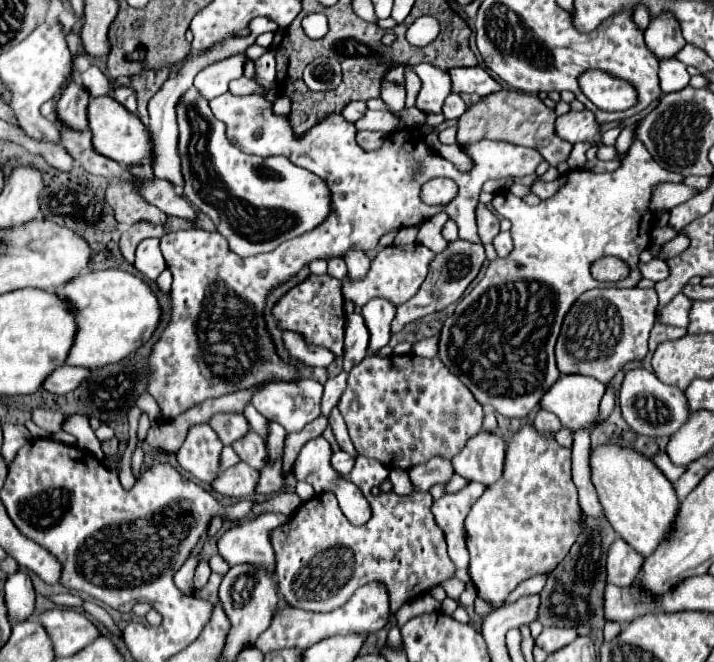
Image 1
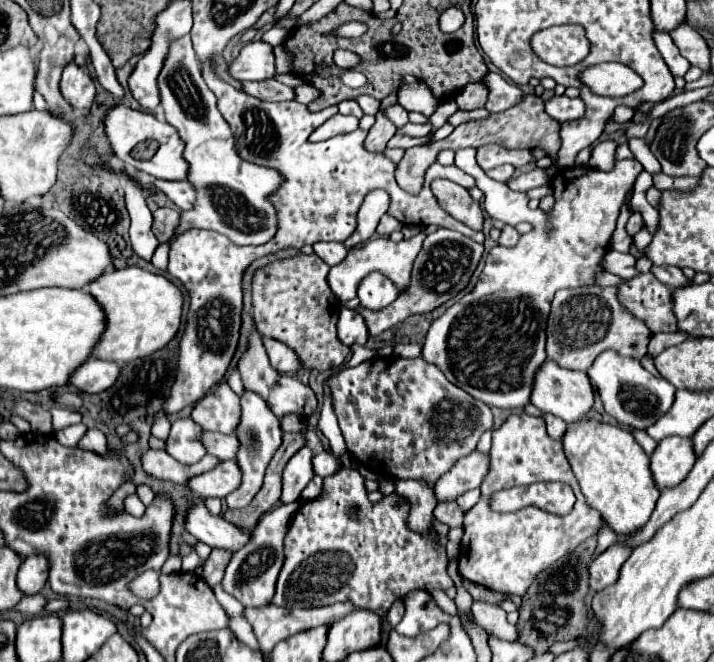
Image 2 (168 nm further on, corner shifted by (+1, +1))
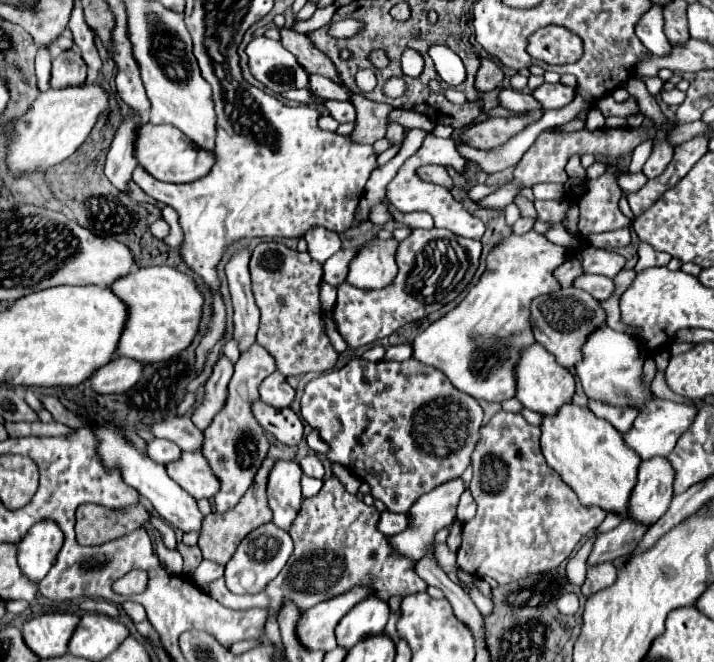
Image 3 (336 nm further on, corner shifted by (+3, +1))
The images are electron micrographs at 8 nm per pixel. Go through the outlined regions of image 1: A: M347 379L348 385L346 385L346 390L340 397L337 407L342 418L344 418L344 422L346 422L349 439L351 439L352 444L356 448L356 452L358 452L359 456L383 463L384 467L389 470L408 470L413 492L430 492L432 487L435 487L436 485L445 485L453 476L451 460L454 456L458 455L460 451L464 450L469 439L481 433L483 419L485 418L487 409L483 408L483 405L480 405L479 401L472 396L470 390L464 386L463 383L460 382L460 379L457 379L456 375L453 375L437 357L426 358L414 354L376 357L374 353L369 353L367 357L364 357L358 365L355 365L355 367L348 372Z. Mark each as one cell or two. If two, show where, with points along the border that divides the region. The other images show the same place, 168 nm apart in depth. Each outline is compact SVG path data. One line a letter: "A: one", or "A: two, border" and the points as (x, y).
A: two, border (450, 460), (442, 457), (432, 457), (419, 465), (412, 466), (408, 470)

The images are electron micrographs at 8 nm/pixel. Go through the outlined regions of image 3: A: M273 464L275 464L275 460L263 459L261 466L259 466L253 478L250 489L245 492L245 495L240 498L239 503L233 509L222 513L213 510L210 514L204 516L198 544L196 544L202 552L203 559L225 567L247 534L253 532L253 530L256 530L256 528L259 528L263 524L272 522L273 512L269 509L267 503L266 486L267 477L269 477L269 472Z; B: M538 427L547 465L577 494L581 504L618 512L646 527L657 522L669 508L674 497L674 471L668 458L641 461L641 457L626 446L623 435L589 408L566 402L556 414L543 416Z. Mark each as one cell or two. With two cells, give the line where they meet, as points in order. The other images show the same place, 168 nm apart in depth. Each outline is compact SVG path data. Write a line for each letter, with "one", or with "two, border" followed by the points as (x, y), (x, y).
A: one
B: two, border (642, 461), (638, 465), (634, 486), (628, 496), (626, 516)

